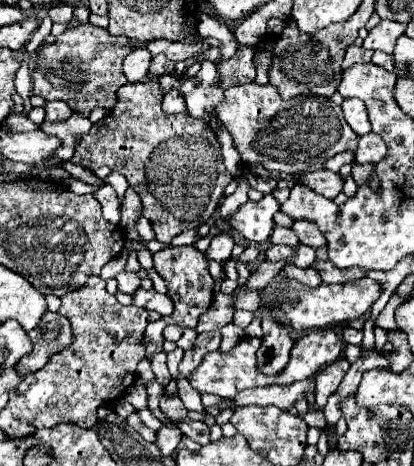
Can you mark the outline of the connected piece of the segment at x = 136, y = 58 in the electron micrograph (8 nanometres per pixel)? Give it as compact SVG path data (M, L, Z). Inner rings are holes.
M134 48L126 58L124 58L124 74L128 82L144 82L150 66L150 52L146 48Z

